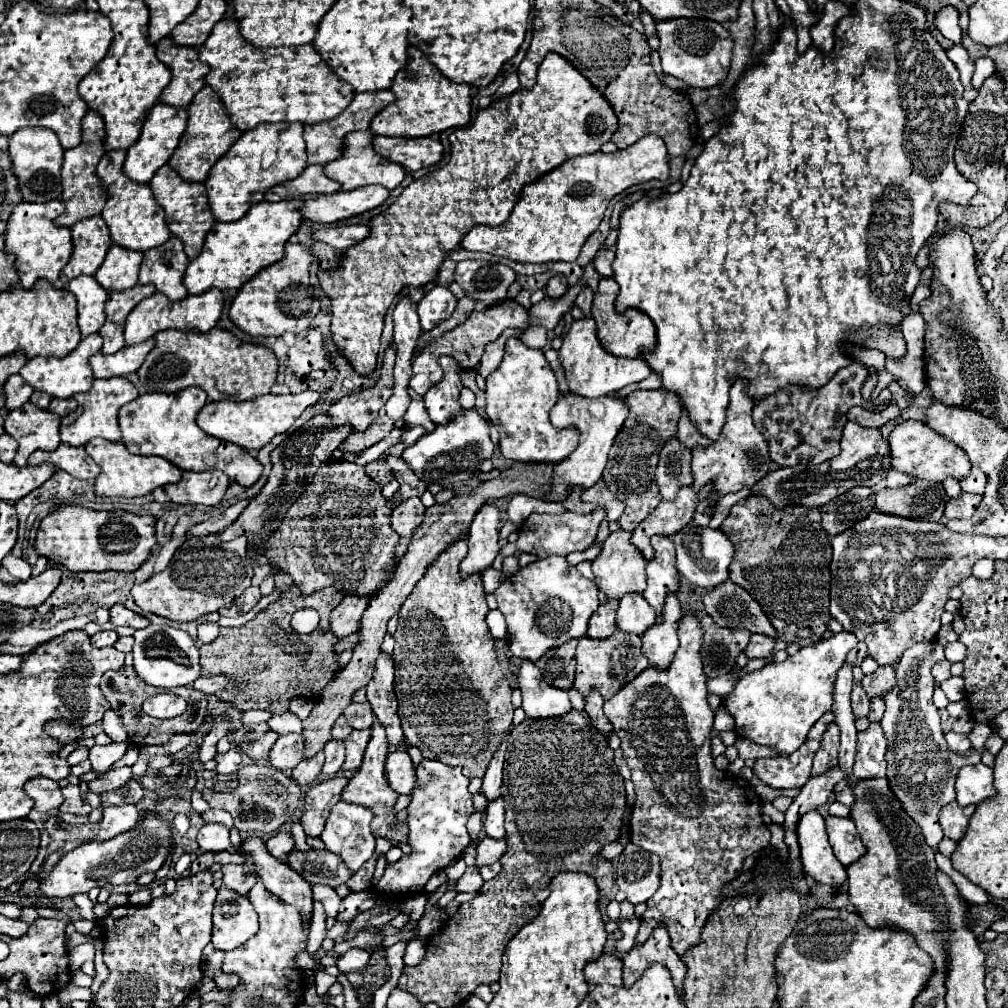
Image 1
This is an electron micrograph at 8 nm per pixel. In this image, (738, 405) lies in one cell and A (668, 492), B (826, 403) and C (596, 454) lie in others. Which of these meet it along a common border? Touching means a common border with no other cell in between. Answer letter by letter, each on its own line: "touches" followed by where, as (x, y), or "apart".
A: touches (691, 468)
B: touches (760, 431)
C: apart

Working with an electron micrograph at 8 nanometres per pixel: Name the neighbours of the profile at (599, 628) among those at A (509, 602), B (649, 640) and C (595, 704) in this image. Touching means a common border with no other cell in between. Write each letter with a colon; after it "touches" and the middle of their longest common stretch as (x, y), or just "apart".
A: touches (589, 618)
B: apart
C: apart

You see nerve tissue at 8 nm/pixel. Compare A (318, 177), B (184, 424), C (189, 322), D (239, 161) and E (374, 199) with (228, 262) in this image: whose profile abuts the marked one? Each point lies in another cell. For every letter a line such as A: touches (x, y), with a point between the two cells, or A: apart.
A: touches (281, 200)
B: apart
C: touches (206, 290)
D: touches (241, 216)
E: touches (300, 207)

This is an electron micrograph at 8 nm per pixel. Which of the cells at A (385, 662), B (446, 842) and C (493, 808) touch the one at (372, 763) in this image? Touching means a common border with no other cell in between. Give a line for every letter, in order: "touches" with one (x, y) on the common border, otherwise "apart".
A: touches (383, 727)
B: touches (407, 832)
C: apart

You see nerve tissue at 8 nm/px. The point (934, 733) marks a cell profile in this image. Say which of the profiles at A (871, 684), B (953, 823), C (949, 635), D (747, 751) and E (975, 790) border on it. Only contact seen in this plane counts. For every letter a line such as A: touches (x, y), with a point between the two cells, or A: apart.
A: touches (894, 681)
B: touches (938, 815)
C: touches (939, 643)
D: apart
E: touches (956, 775)

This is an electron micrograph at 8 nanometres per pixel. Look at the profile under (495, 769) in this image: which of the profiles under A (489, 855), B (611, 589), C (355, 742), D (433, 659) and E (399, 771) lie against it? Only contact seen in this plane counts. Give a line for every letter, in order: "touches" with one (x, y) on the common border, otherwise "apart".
A: apart
B: apart
C: apart
D: touches (492, 756)
E: apart

